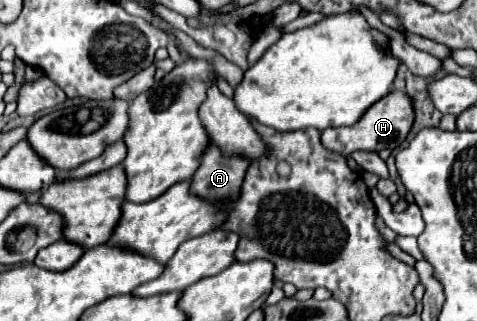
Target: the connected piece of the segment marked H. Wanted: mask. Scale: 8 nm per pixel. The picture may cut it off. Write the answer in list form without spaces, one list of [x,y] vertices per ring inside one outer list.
[[[392,90],[390,94],[380,98],[380,102],[374,102],[372,108],[368,108],[354,126],[328,128],[322,132],[320,140],[322,140],[324,148],[338,152],[342,156],[350,156],[356,150],[372,150],[372,152],[380,152],[382,148],[394,150],[406,140],[412,122],[414,122],[414,110],[412,110],[410,98],[402,92]]]

